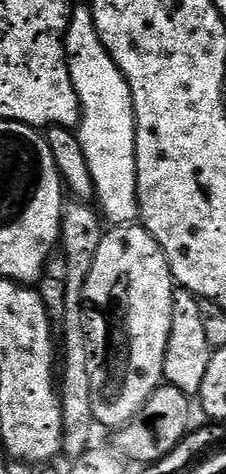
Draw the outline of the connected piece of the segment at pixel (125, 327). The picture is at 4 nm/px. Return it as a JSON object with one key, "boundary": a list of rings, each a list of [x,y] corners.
{"boundary":[[[144,225],[115,226],[101,236],[99,252],[91,272],[87,272],[86,291],[109,294],[121,278],[125,281],[126,310],[109,314],[114,323],[109,334],[116,345],[113,358],[90,371],[91,408],[94,421],[110,430],[120,429],[134,416],[142,413],[145,402],[162,385],[163,356],[167,356],[167,340],[171,340],[171,308],[175,283],[163,248]]]}

